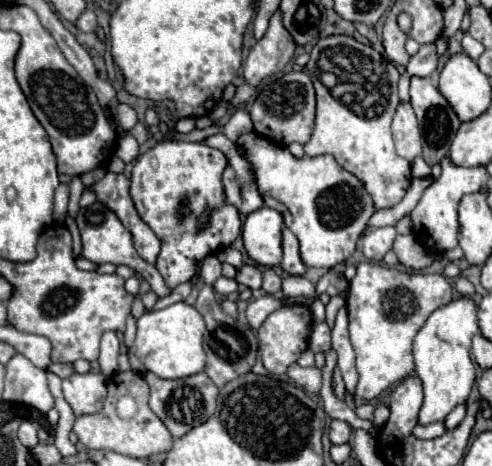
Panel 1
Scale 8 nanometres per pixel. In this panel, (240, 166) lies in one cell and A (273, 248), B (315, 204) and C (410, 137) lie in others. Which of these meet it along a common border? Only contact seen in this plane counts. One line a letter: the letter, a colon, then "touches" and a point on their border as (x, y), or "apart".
A: touches (255, 210)
B: touches (253, 179)
C: apart

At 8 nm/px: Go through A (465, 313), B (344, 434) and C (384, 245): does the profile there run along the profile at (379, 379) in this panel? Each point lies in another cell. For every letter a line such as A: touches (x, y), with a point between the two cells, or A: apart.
A: touches (420, 329)
B: apart
C: touches (372, 260)

